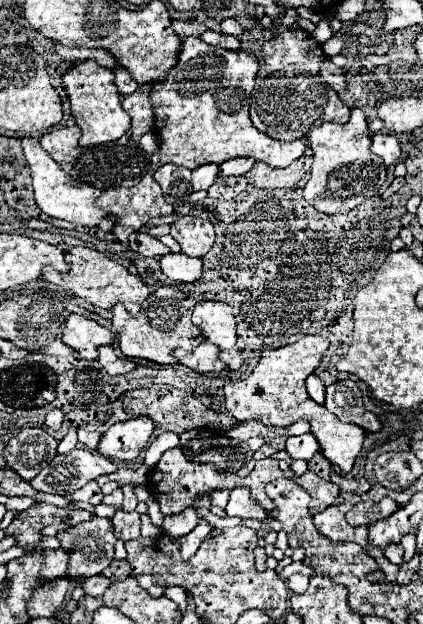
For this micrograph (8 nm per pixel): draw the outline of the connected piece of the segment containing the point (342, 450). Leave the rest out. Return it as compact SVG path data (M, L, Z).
M302 336L294 344L276 348L276 350L264 350L260 356L258 366L246 380L238 380L224 386L226 394L226 410L234 414L238 422L258 420L264 426L282 426L294 424L296 420L306 420L312 426L312 434L318 440L322 454L342 472L350 472L354 466L354 460L362 448L364 442L364 430L356 424L344 424L340 422L332 412L328 412L324 406L316 404L304 386L304 380L314 372L318 366L322 354L328 348L328 340L324 336Z

